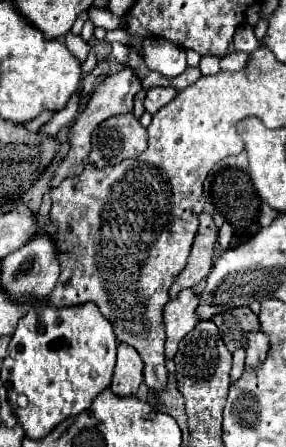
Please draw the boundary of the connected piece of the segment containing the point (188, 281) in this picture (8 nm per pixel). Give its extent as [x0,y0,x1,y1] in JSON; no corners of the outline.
[169,212,217,298]

